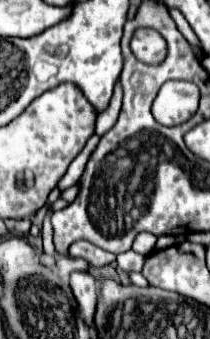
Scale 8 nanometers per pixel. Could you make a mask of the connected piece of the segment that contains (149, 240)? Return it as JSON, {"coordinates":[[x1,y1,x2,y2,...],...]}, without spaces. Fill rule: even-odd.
{"coordinates":[[142,232,140,236,136,236,132,250,138,252,138,254,150,254,150,252,154,250,154,246,156,246,156,240,158,240,158,238,156,238,154,234,150,234,150,232]]}

